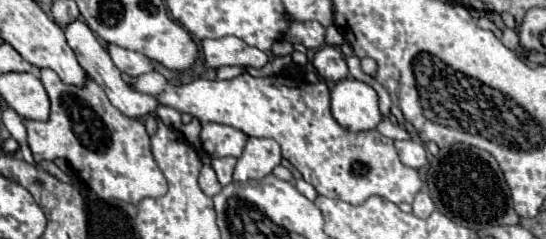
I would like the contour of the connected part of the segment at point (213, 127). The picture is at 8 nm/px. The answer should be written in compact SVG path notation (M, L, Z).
M204 123L200 131L200 141L204 151L214 157L238 157L244 151L246 135L234 127L220 123Z

